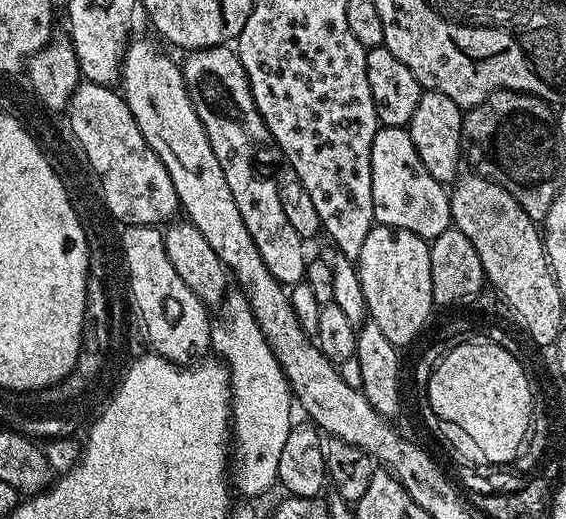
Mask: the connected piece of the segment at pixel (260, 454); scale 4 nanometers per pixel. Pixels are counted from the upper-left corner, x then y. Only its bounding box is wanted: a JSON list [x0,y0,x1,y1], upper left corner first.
[212,288,295,499]

